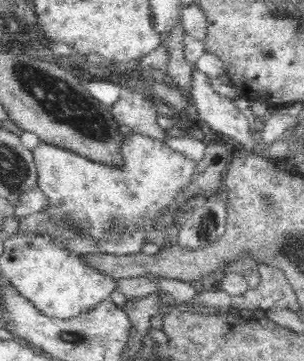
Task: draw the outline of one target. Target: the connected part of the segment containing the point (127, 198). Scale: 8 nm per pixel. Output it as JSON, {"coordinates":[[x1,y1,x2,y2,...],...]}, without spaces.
{"coordinates":[[133,133,125,136,121,142,121,166,106,166,103,162,94,162,51,143,41,142,32,154,38,171,39,190,47,197,47,206,43,208,47,221,53,226,61,223,72,226,80,236,93,240,93,244,109,242,113,236,121,234,158,230,157,220,178,202,181,192,192,186,198,168,195,159,174,150,161,140]]}

